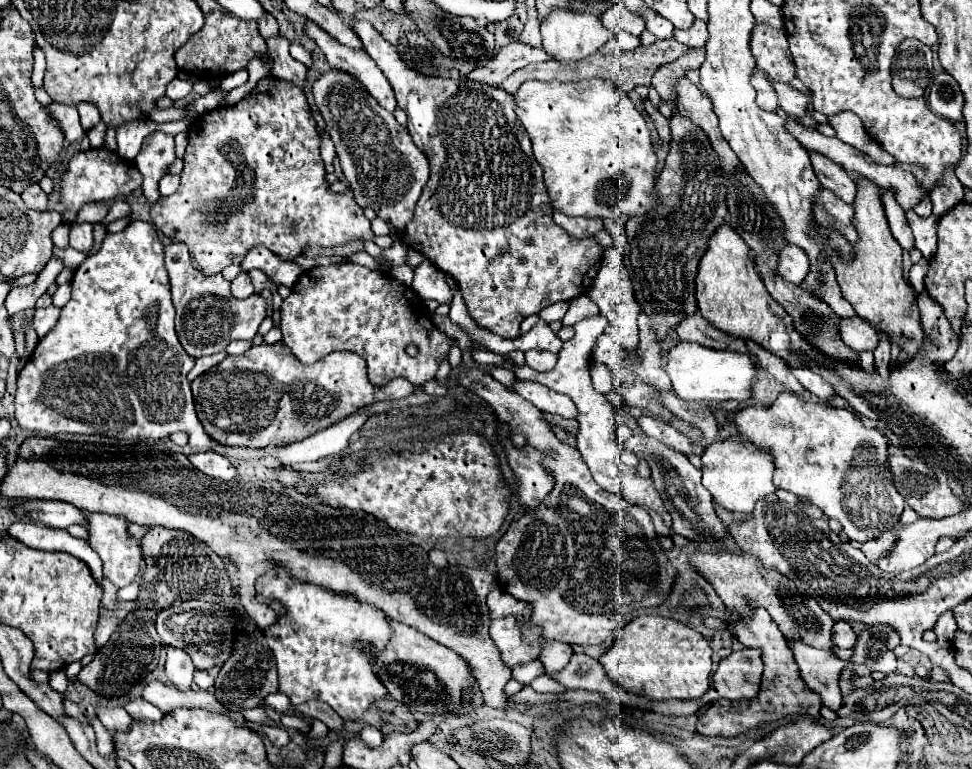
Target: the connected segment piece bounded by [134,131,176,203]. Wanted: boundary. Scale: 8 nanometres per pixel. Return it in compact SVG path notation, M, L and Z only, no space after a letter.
M162 131L150 133L144 143L140 153L134 159L134 165L142 173L142 191L150 203L156 203L160 193L158 193L158 181L162 175L166 175L166 169L170 163L176 159L174 155L174 137L166 135Z

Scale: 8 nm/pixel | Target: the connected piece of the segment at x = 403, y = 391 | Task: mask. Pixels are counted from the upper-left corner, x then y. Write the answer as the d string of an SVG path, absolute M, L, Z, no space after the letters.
M282 341L272 343L272 345L268 343L252 345L252 349L248 349L244 355L238 355L238 357L228 355L222 363L218 363L216 367L212 367L210 371L206 371L204 375L192 381L194 405L196 405L198 419L204 425L204 431L220 445L252 447L252 449L302 441L342 421L344 417L348 417L360 407L372 405L376 401L386 401L386 399L402 399L402 397L408 397L412 391L414 391L414 385L402 377L382 387L372 385L368 381L366 361L348 351L330 353L312 365L302 365Z

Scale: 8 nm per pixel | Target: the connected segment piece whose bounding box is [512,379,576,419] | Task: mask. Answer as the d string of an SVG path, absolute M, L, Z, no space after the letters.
M514 379L512 389L522 395L526 401L530 401L534 407L538 407L540 411L548 411L548 413L556 413L568 419L576 417L576 405L568 395L556 393L548 387L544 387L542 383L530 383L530 381L522 381L522 379Z

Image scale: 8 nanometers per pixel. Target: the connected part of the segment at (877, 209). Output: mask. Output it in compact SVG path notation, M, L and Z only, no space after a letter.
M866 177L856 179L852 225L858 231L858 241L852 245L854 259L846 263L842 261L838 251L832 249L830 263L836 271L836 279L842 289L842 295L846 301L850 301L854 311L872 325L882 323L882 327L886 327L888 337L896 341L908 357L914 357L916 351L922 347L924 331L920 327L920 315L918 315L918 305L914 301L914 291L902 277L902 247L890 235L890 227L882 205L882 193L886 193L886 189L876 185L874 181Z

